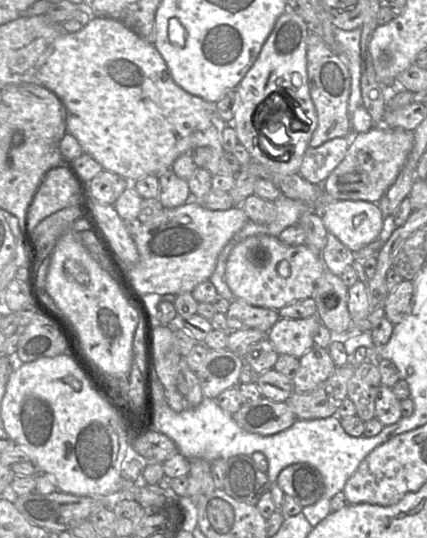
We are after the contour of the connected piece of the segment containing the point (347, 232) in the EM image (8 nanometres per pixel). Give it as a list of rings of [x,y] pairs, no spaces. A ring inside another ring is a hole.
[[[327,199],[319,215],[327,231],[352,252],[378,240],[384,222],[378,204],[362,200]]]

